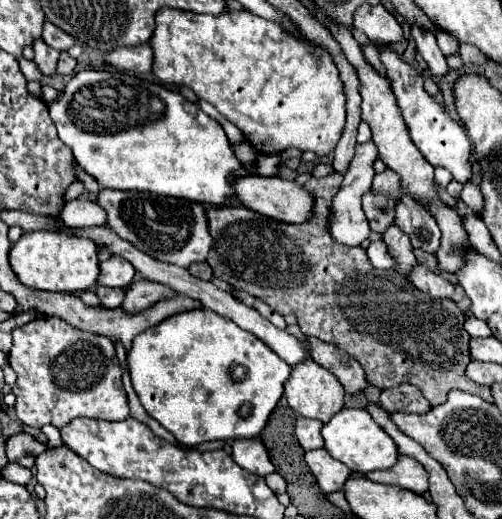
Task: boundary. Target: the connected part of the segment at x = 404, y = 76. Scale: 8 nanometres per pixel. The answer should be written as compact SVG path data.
M383 49L379 53L381 61L387 67L387 75L393 81L391 89L397 97L397 105L401 109L401 117L407 125L409 137L413 141L413 145L423 153L423 157L433 165L441 165L445 169L449 169L453 173L453 179L459 183L467 183L471 179L471 165L469 165L469 153L471 153L471 143L467 139L465 129L453 121L445 109L425 93L423 89L423 77L417 73L417 69L413 69L409 63L405 63L397 53L393 53L391 49Z

